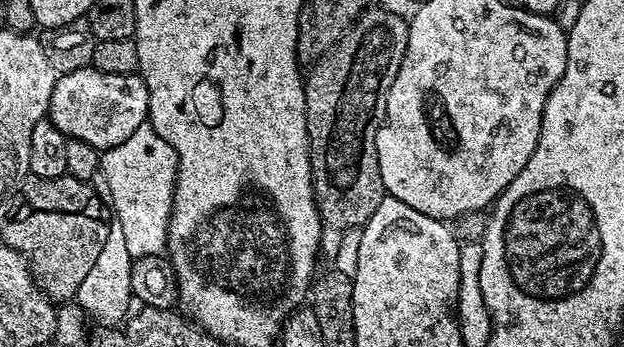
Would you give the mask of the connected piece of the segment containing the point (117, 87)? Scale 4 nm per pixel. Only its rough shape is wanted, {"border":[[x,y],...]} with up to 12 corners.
{"border":[[139,73],[57,77],[46,118],[103,152],[148,122]]}

